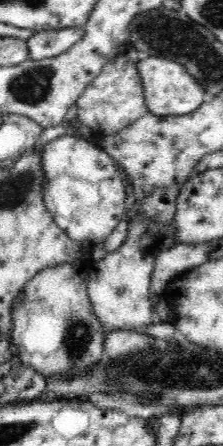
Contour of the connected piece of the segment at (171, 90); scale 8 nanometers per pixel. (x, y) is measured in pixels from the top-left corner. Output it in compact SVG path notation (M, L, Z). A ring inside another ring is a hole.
M148 54L143 55L143 58L137 62L137 68L142 78L145 103L149 113L157 116L188 115L204 104L206 98L204 87L182 64Z

